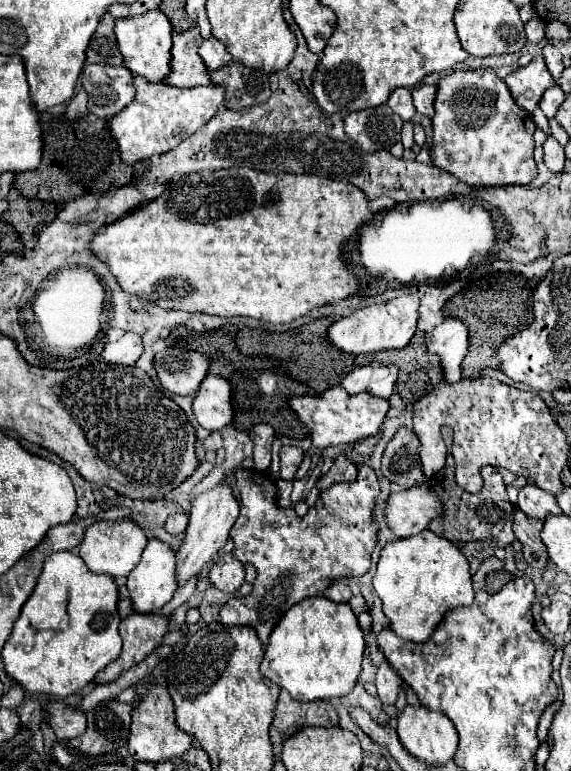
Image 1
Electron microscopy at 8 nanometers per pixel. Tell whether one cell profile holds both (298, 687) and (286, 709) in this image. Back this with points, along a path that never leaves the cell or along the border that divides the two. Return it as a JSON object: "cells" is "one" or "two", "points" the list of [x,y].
{"cells":"two","points":[[280,690],[287,690],[291,694],[291,697],[294,697],[297,701],[311,702],[316,700],[330,700]]}

